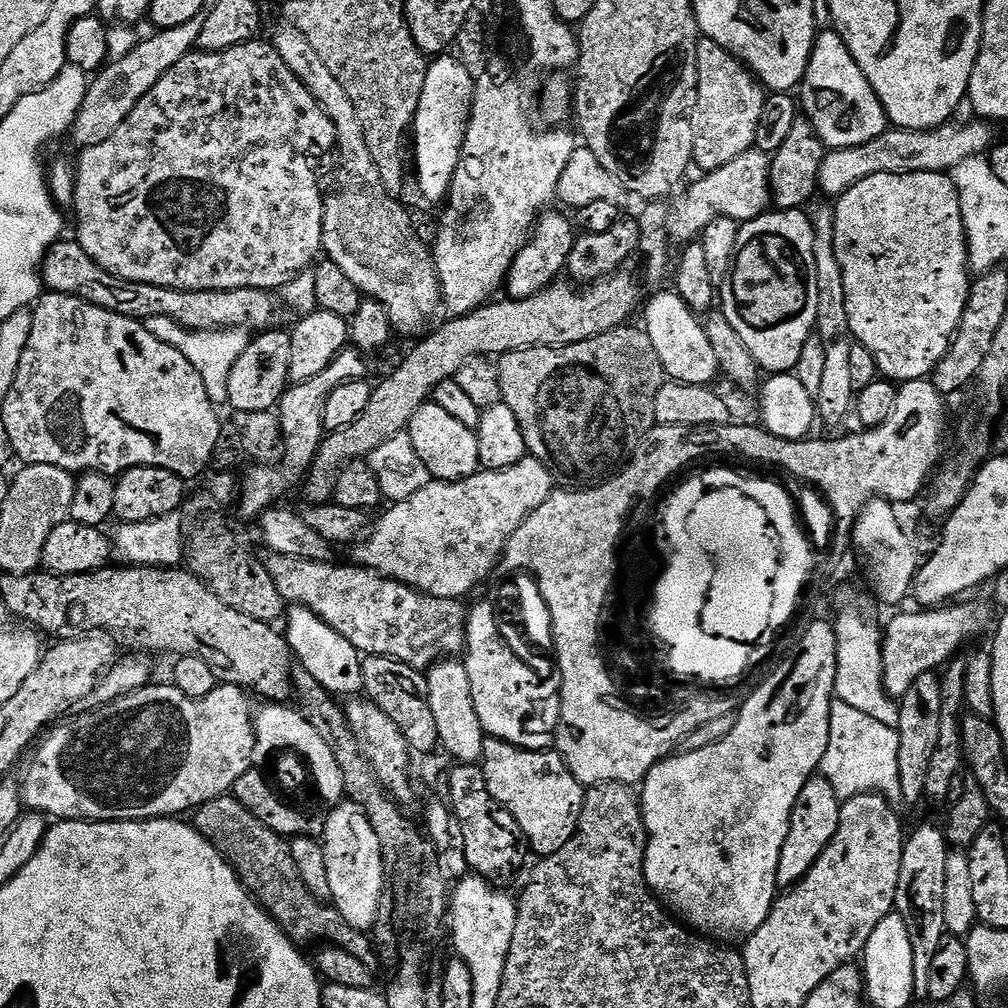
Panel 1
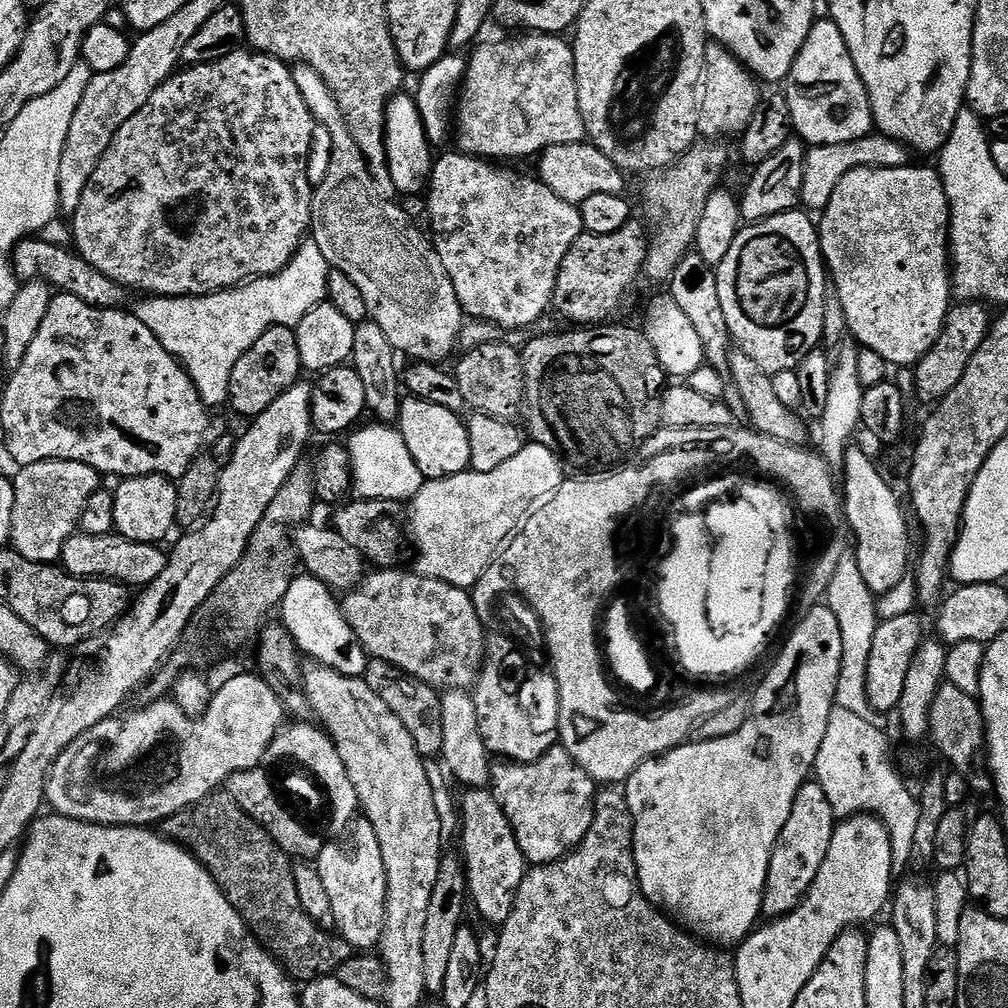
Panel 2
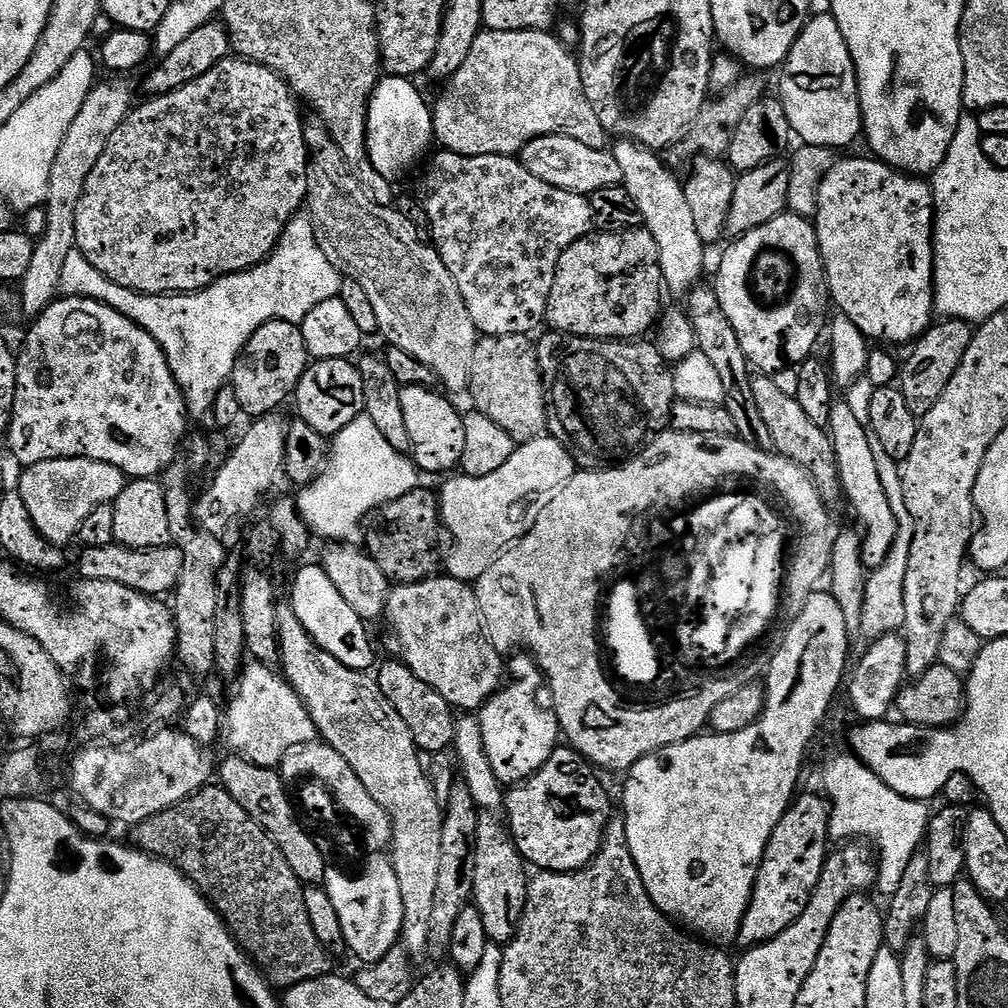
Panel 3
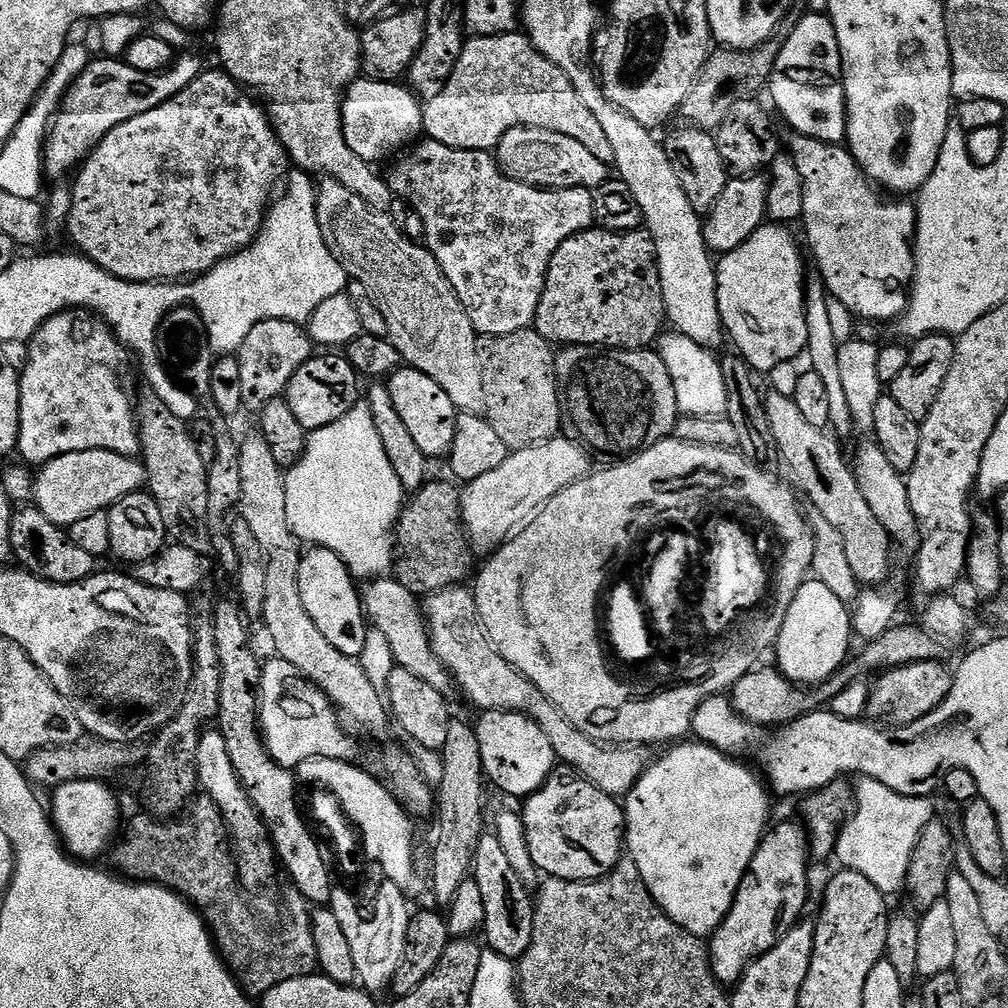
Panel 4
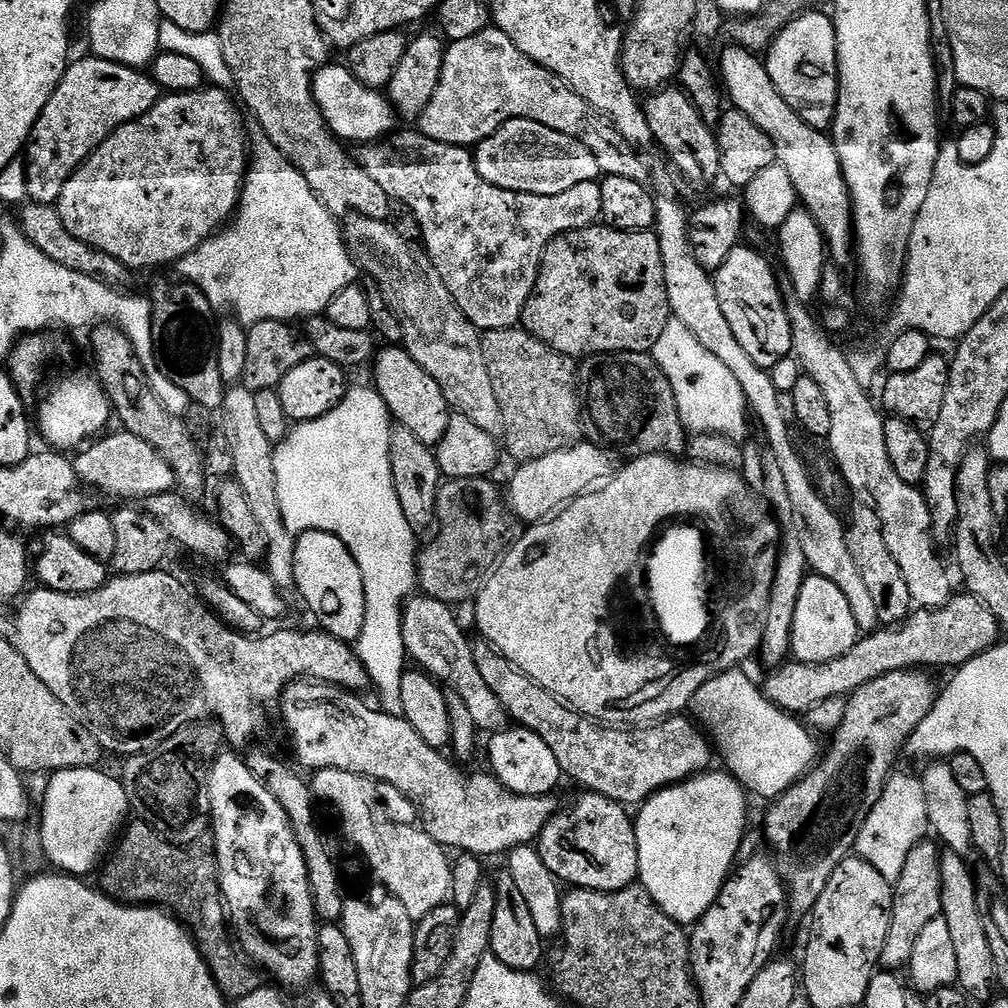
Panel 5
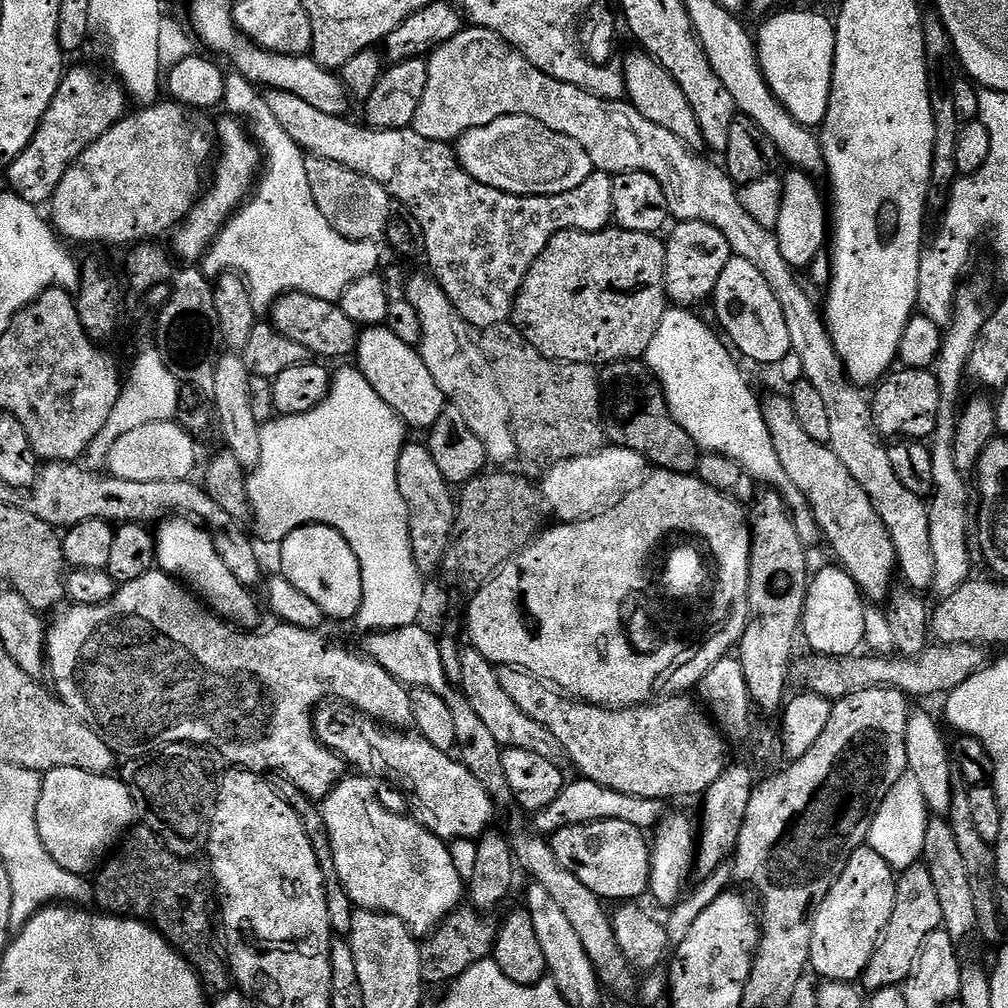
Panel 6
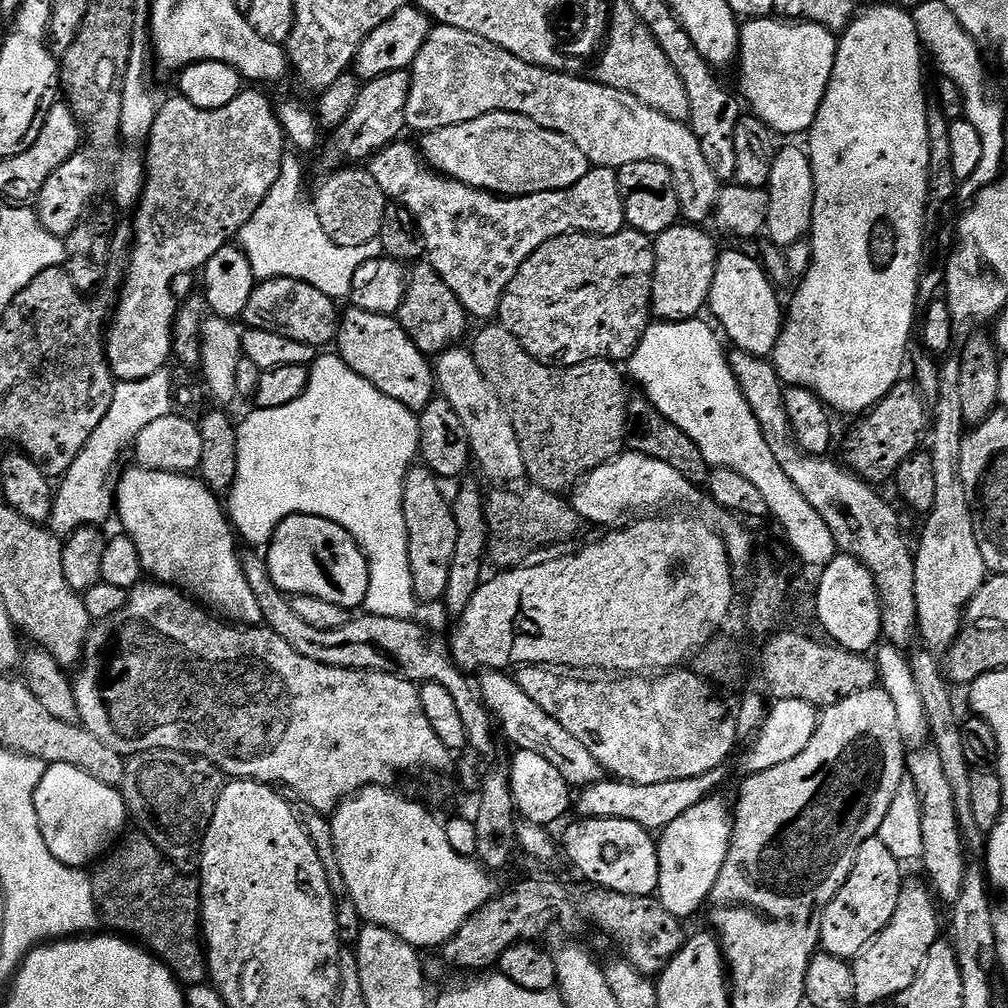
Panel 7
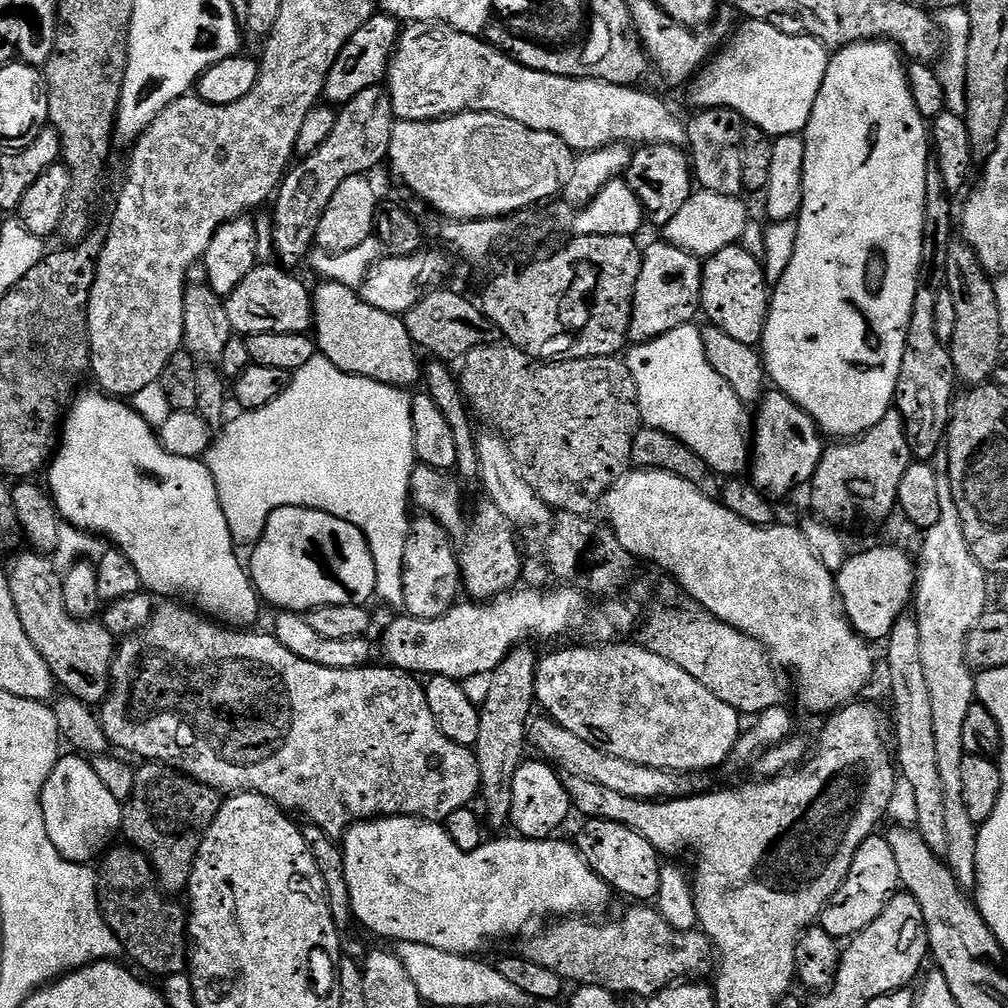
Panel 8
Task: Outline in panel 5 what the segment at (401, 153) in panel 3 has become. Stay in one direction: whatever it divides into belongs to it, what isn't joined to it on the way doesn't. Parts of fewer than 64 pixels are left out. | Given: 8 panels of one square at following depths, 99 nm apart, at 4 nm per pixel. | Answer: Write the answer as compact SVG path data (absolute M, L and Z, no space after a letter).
M329 62L319 68L312 77L312 93L329 130L341 142L355 146L371 144L385 139L397 127L398 116L387 95L375 88L362 86L362 82L358 82L343 63Z

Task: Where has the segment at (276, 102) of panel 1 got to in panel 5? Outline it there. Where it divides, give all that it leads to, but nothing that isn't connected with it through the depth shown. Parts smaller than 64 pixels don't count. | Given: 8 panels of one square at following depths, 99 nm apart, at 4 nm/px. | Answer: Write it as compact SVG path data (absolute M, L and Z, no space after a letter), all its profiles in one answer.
M215 86L197 88L194 92L168 94L137 120L132 120L129 124L114 129L112 134L106 138L106 142L96 147L91 156L84 161L84 165L68 179L62 190L58 207L62 222L66 222L66 230L70 230L74 238L82 238L82 242L102 250L102 254L110 254L110 258L118 258L118 262L122 262L133 270L164 268L167 264L179 265L183 256L190 254L199 244L206 242L221 231L231 221L240 203L240 189L244 187L244 173L250 163L250 156L246 151L246 132L244 136L244 124L240 121L241 109L237 101L233 97L232 101L228 95L225 89Z

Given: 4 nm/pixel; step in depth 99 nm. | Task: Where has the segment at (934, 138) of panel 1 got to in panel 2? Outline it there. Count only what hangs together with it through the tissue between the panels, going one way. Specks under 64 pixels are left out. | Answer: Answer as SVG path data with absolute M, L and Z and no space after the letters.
M869 134L854 142L837 144L817 144L807 149L804 157L804 174L802 176L802 194L800 199L809 213L823 213L830 202L830 194L850 174L850 170L859 168L907 168L909 167L910 149L908 145L883 134Z

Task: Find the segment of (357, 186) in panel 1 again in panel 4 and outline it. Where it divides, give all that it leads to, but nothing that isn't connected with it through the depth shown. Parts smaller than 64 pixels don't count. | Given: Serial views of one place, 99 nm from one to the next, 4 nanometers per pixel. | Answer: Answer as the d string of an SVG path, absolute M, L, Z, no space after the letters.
M324 178L319 181L316 213L318 226L322 226L322 238L326 238L330 254L338 258L349 278L362 282L364 291L374 298L378 310L382 310L388 331L386 338L398 350L401 361L407 367L422 370L422 374L434 378L434 382L438 382L438 386L450 394L450 402L454 402L457 413L481 415L486 406L486 390L482 390L481 349L478 344L476 348L478 333L427 247L403 236L391 215L373 212L370 205L354 194L354 190L346 190L346 186L337 180Z

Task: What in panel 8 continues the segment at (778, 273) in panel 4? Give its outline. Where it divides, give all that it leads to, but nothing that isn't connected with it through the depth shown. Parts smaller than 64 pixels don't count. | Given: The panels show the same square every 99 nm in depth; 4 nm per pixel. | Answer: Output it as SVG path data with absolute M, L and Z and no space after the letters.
M733 246L726 250L718 250L718 254L707 257L703 261L704 273L702 274L702 294L700 306L703 315L708 315L707 323L714 328L726 330L730 338L737 342L759 345L764 338L766 322L768 321L768 301L770 299L770 285L764 274L764 265L756 260L740 246Z

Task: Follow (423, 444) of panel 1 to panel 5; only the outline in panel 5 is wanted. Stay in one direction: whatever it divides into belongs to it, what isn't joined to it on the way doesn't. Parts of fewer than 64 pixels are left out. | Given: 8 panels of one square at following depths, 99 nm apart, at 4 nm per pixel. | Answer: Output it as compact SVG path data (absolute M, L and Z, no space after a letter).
M400 346L381 347L374 357L375 368L376 393L382 402L386 402L393 421L406 426L406 430L422 442L433 446L440 444L442 434L446 434L450 409L438 382L434 382L434 378L430 378L430 374L426 374L426 370L422 370L422 366L418 366L418 362L414 362L414 358L410 358L410 354Z

